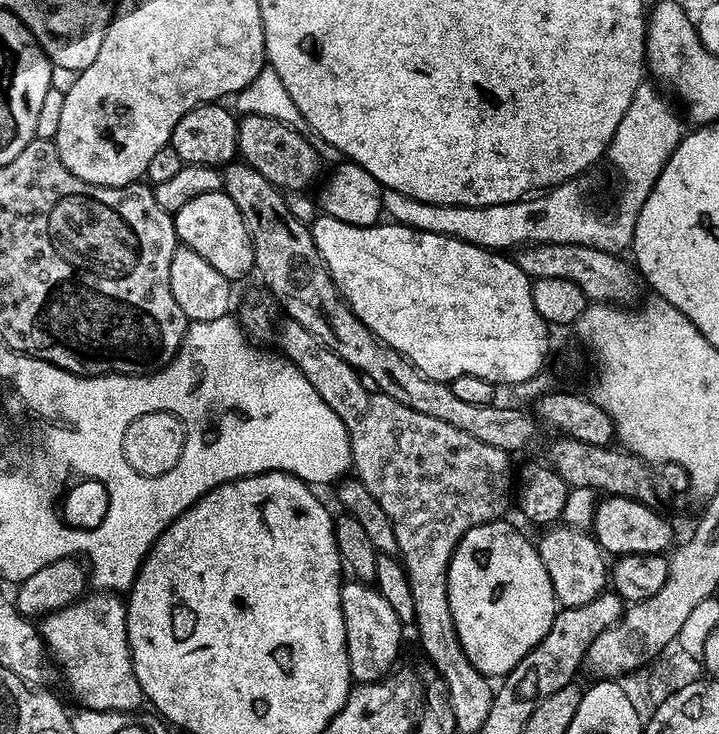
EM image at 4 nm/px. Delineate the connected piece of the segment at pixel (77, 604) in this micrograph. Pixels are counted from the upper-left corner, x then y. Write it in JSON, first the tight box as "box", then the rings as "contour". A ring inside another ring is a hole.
{"box":[39,590,144,713],"contour":[[[99,590],[91,594],[81,596],[70,606],[39,621],[47,655],[54,664],[56,659],[79,707],[135,713],[135,708],[144,700],[144,691],[134,674],[128,645],[128,609],[119,595]]]}

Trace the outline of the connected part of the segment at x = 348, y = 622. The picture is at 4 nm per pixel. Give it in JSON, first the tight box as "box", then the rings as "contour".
{"box":[341,578,405,681],"contour":[[[355,578],[341,583],[342,618],[346,626],[346,650],[352,671],[353,681],[385,679],[393,671],[392,663],[400,656],[400,643],[404,640],[405,625],[400,623],[398,614],[394,614],[390,602],[382,598],[371,583]]]}

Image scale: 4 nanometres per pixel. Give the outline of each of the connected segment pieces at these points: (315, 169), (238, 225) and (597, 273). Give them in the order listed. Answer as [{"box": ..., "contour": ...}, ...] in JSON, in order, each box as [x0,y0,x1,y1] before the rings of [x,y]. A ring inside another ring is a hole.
[{"box":[237,115,322,192],"contour":[[[248,115],[239,119],[239,146],[237,151],[241,156],[241,159],[260,172],[262,176],[266,177],[271,184],[284,192],[298,192],[307,191],[308,186],[313,186],[317,183],[316,178],[320,174],[320,168],[322,169],[322,161],[320,155],[314,150],[312,141],[309,137],[306,137],[303,133],[293,130],[286,126],[284,123],[280,123],[274,119],[268,119],[262,115]]]},{"box":[174,191,255,282],"contour":[[[225,191],[198,194],[198,198],[190,198],[186,206],[175,212],[174,219],[177,241],[183,247],[195,250],[201,258],[206,258],[206,262],[210,262],[218,274],[233,282],[239,282],[243,276],[253,275],[255,246],[238,206]]]},{"box":[514,244,637,306],"contour":[[[530,244],[521,247],[514,256],[516,264],[532,280],[542,278],[566,278],[566,282],[574,282],[584,297],[594,304],[610,304],[613,306],[632,306],[636,300],[637,275],[633,272],[627,259],[615,252],[598,250],[581,244]]]}]

